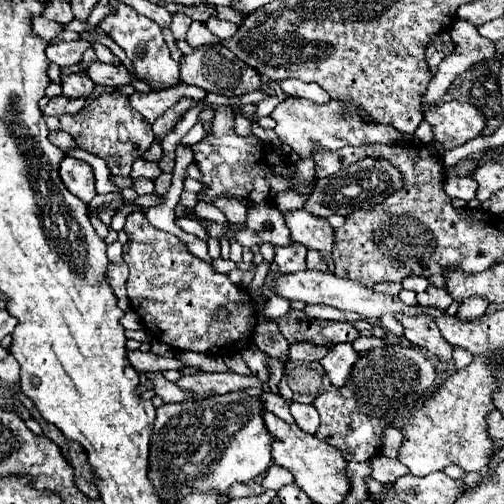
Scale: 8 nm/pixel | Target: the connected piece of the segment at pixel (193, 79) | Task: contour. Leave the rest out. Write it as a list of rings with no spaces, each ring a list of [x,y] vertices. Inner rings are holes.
[[[220,44],[198,46],[194,48],[192,54],[182,56],[180,78],[184,84],[192,84],[192,86],[204,88],[206,92],[214,92],[222,96],[242,96],[242,94],[254,92],[262,84],[260,74],[256,70],[250,70],[250,66],[246,66],[244,62],[238,62],[238,58],[234,58],[234,54],[230,54],[230,50],[226,50],[226,46],[220,46]]]

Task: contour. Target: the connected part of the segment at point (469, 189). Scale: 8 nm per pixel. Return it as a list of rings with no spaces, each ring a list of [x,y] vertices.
[[[454,176],[454,178],[448,178],[444,184],[444,190],[450,198],[460,198],[464,202],[470,202],[472,198],[476,198],[476,188],[478,188],[478,184],[470,176],[466,176],[466,178]]]

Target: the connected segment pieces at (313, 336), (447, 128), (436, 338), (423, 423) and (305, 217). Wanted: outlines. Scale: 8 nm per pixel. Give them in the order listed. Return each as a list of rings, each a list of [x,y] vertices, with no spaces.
[[[290,310],[286,316],[274,320],[280,332],[292,344],[296,340],[312,340],[318,346],[332,346],[340,342],[354,342],[360,332],[350,322],[326,322],[310,318],[302,310]]]
[[[444,102],[428,108],[424,120],[432,126],[444,150],[454,150],[476,138],[486,128],[486,116],[470,102]]]
[[[398,318],[404,326],[404,338],[428,352],[432,352],[440,362],[452,360],[452,346],[442,338],[436,322],[432,318]]]
[[[474,358],[474,362],[446,378],[442,386],[416,410],[410,412],[402,426],[402,446],[398,460],[410,470],[412,476],[428,476],[444,470],[450,464],[466,472],[484,472],[490,456],[494,454],[492,440],[486,432],[486,414],[494,410],[490,394],[494,392],[494,372],[490,358]]]
[[[294,210],[286,214],[286,226],[292,242],[298,242],[308,250],[318,250],[320,254],[332,254],[334,230],[324,218],[310,218],[306,210]]]

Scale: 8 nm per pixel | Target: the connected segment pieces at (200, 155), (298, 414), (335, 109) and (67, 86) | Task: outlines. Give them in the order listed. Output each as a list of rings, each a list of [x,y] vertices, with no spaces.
[[[220,106],[214,110],[214,118],[210,122],[210,128],[206,128],[206,136],[192,146],[194,160],[198,164],[198,170],[202,172],[200,182],[206,190],[198,194],[198,200],[212,204],[218,196],[236,198],[246,208],[252,208],[256,204],[270,204],[274,206],[274,200],[284,190],[296,190],[298,194],[310,194],[314,190],[314,182],[310,184],[294,184],[296,166],[288,162],[284,156],[280,156],[278,150],[266,146],[256,136],[238,136],[234,132],[234,110],[228,106]]]
[[[292,404],[290,414],[294,416],[300,430],[304,430],[306,434],[316,434],[320,418],[318,418],[318,412],[314,410],[314,406],[310,406],[310,404]]]
[[[288,96],[286,100],[282,100],[270,114],[274,120],[276,120],[276,128],[274,132],[278,134],[278,138],[288,144],[294,152],[298,152],[302,158],[310,158],[312,152],[316,148],[326,148],[326,150],[338,150],[342,146],[362,146],[362,144],[378,144],[378,142],[402,142],[402,134],[398,130],[394,130],[392,126],[386,126],[386,124],[366,124],[360,116],[358,116],[358,110],[354,110],[352,106],[348,104],[342,104],[342,102],[326,102],[322,106],[310,102],[310,100],[304,100],[304,98],[292,98]]]
[[[70,74],[70,76],[62,76],[62,90],[64,90],[64,96],[70,100],[76,100],[76,98],[90,100],[94,96],[94,82],[90,82],[86,74]]]

